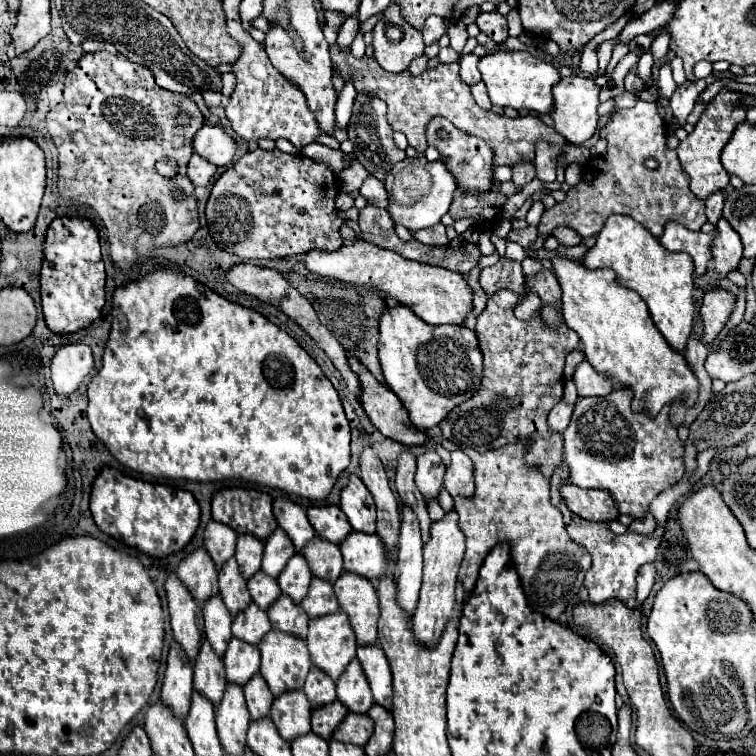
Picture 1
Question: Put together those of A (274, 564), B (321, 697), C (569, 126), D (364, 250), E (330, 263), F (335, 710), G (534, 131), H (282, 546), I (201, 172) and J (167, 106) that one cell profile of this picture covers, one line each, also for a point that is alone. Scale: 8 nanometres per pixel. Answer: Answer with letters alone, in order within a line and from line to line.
A H
B
C
D E
F
G
I
J

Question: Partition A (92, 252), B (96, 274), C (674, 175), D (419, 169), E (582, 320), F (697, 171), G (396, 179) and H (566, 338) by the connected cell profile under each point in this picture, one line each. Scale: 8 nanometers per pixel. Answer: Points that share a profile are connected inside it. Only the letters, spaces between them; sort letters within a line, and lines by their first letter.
A B
C
D G
E
F
H

